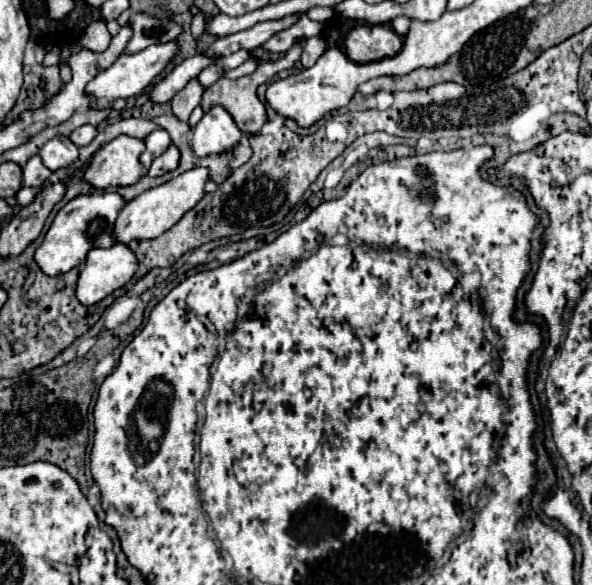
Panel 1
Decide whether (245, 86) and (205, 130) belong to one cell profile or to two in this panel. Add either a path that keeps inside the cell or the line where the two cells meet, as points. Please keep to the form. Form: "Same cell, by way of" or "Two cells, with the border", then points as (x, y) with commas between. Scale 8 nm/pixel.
Two cells, with the border (205, 112), (216, 105), (224, 106), (234, 118), (236, 125), (243, 131), (243, 134)

